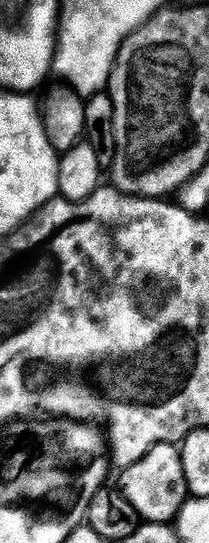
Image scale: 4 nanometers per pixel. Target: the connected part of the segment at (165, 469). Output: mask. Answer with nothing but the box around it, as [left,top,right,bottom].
[119,445,190,525]

